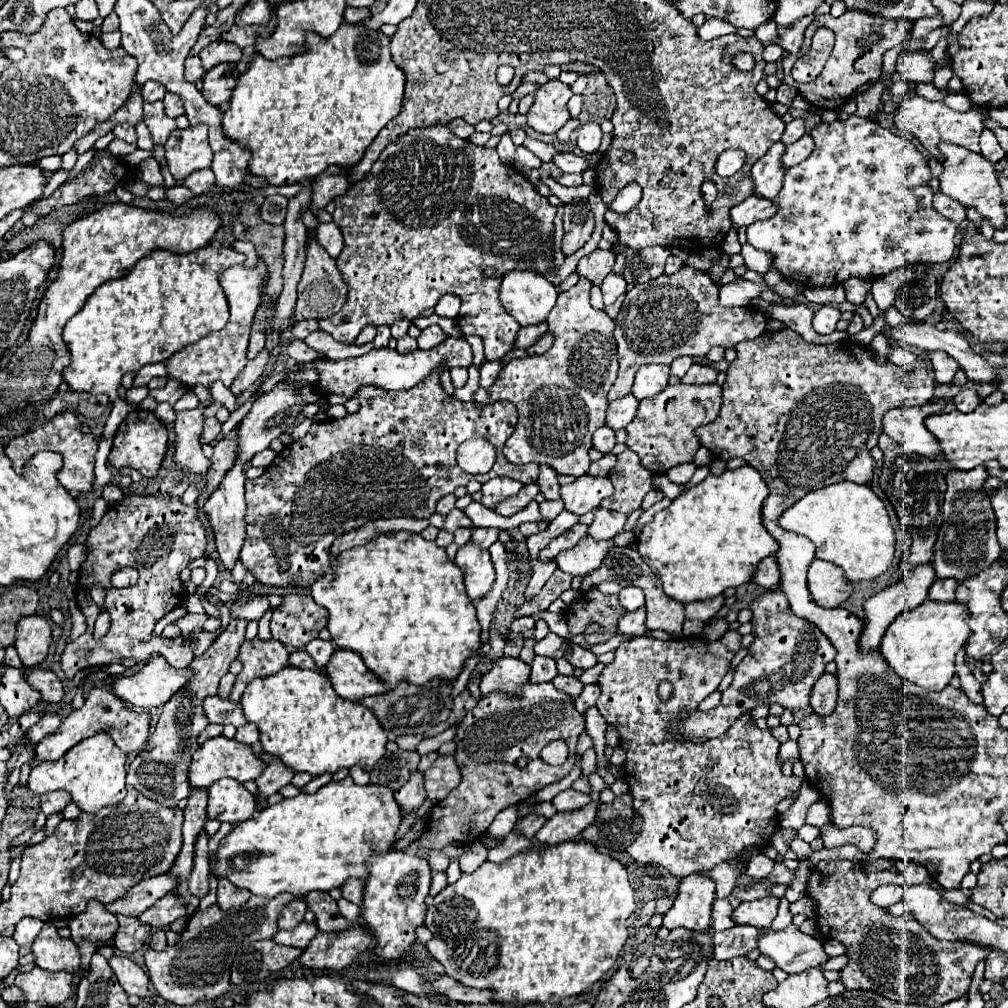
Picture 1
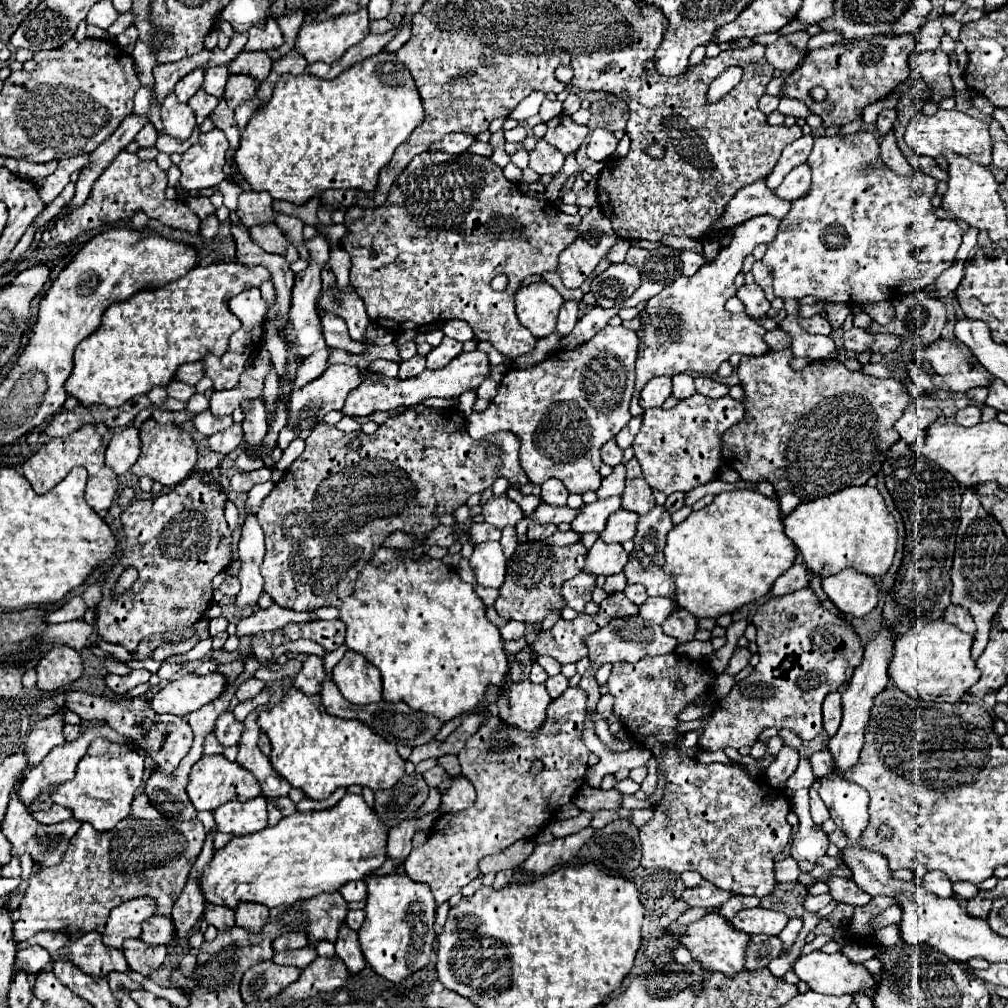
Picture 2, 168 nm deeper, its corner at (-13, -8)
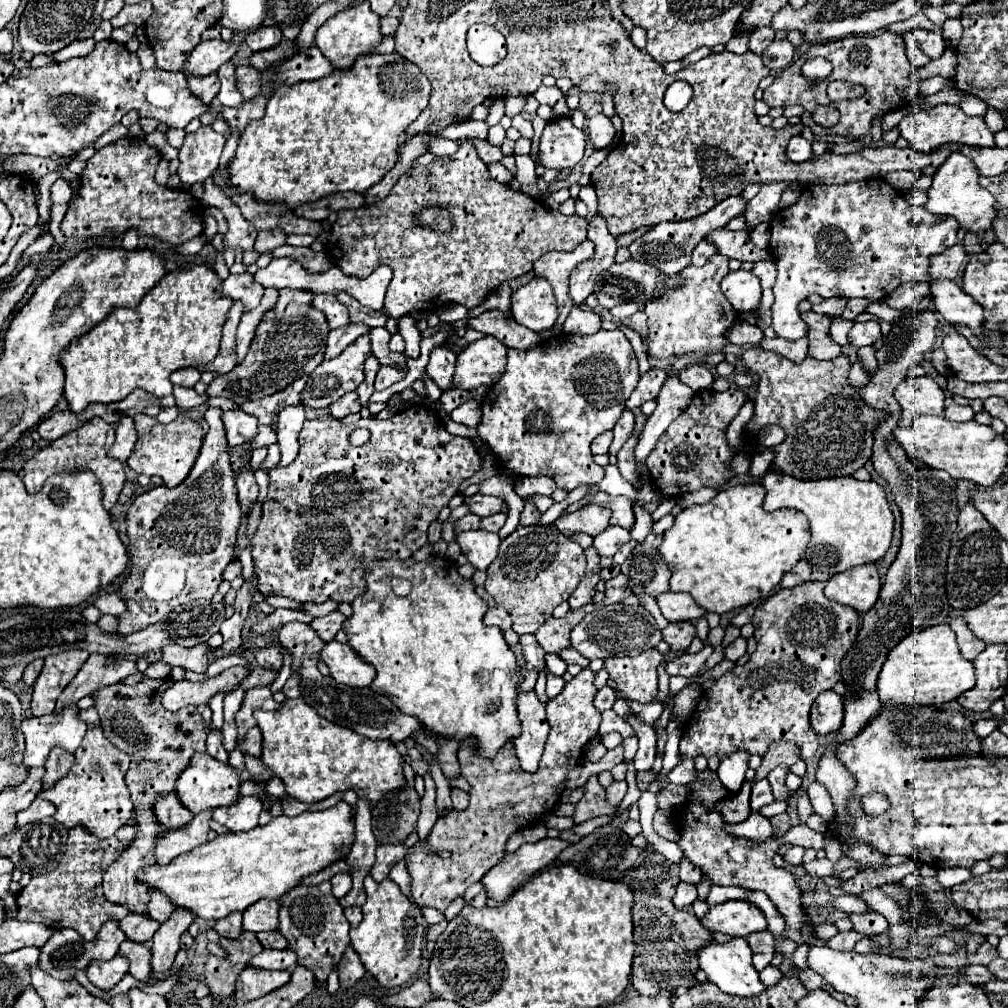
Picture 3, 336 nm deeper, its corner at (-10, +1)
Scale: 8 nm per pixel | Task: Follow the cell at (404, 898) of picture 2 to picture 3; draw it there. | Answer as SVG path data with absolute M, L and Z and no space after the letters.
M365 878L367 902L363 904L363 922L351 928L351 948L359 954L363 966L385 988L407 984L421 966L421 948L425 942L425 920L421 908L415 906L393 880L375 882Z

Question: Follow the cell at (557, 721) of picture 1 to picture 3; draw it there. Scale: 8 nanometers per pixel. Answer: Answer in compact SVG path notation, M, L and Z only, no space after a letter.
M583 668L571 682L565 684L563 692L547 704L547 720L549 720L551 732L547 738L547 746L545 746L539 770L535 774L523 772L519 768L519 760L515 756L515 746L511 742L505 744L493 760L485 760L485 758L477 756L471 750L473 744L469 744L469 740L461 744L457 756L459 756L459 764L461 764L461 776L471 784L471 804L463 812L451 810L447 816L441 816L437 820L437 824L433 826L431 836L427 838L427 846L433 850L441 850L443 854L425 854L419 850L419 846L415 846L411 850L411 856L409 856L409 872L413 878L411 880L411 888L413 888L411 898L415 900L415 904L419 908L435 908L435 910L443 912L457 896L461 896L471 884L479 882L483 878L483 874L505 856L505 842L511 834L515 834L517 830L521 830L525 826L539 822L541 816L553 812L553 808L559 802L561 792L565 790L563 788L565 774L579 764L581 754L583 754L583 746L599 732L601 712L593 706L595 694L597 694L595 674L589 668Z

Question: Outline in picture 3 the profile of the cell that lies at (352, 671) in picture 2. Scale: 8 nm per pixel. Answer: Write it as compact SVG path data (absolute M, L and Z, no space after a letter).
M337 640L323 646L319 660L327 664L331 676L339 684L347 684L351 688L367 688L375 678L375 668L367 666L349 644L341 644Z

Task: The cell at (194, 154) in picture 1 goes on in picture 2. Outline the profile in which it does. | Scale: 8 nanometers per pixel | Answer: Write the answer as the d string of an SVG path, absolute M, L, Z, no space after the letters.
M220 129L204 133L200 141L182 155L180 187L186 191L198 191L222 183L226 179L222 171L226 149L228 141Z

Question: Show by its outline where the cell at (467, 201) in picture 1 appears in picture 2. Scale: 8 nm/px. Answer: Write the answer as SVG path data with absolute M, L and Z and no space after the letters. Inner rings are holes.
M424 151L420 153L418 157L414 157L410 161L410 165L398 175L398 179L394 181L394 185L390 187L390 193L388 193L388 199L384 201L384 205L380 205L378 209L348 209L346 211L346 235L342 237L340 241L340 247L344 247L350 257L352 257L352 269L350 269L350 283L356 287L358 295L364 299L366 303L366 311L368 311L368 317L374 325L380 325L388 331L392 331L394 335L406 331L406 329L420 329L422 325L430 325L430 323L442 323L442 321L448 321L448 319L462 319L466 321L472 331L474 331L474 337L478 341L488 341L492 343L506 359L514 361L516 357L524 355L524 353L530 353L534 347L536 347L536 341L532 337L532 333L520 325L516 313L514 313L514 295L516 295L516 289L520 287L520 283L524 279L528 279L530 275L536 275L536 273L546 273L546 271L556 271L558 267L558 257L560 253L570 245L574 243L576 239L576 229L578 229L578 223L580 223L580 215L566 215L562 213L554 203L550 201L544 201L544 199L536 199L536 197L530 197L526 193L520 191L520 185L514 183L514 181L508 181L504 177L504 169L500 169L496 163L492 163L490 157L482 157L482 155L470 155L470 153L460 153L460 155L450 155L450 153L444 153L444 151ZM498 273L506 273L508 275L508 287L504 291L494 291L490 287L490 281L498 275Z

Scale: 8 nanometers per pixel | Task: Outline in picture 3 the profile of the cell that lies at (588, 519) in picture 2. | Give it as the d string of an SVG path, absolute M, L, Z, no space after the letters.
M589 504L589 506L583 506L581 510L577 510L577 512L561 514L555 520L555 526L563 534L583 532L583 534L589 534L589 536L597 536L609 526L609 518L611 518L611 512L607 508Z

